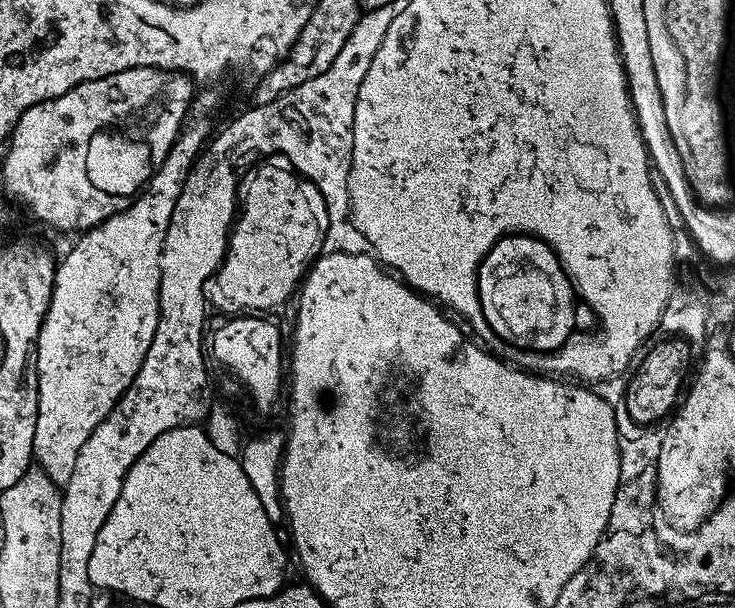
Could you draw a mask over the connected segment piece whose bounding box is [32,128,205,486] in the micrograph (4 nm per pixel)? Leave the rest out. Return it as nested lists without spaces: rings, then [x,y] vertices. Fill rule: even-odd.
[[[200,128],[181,131],[162,166],[156,169],[143,191],[127,205],[129,208],[125,212],[117,210],[97,228],[87,229],[77,239],[81,240],[65,254],[64,260],[62,256],[56,265],[52,301],[36,343],[38,418],[34,426],[32,454],[35,463],[58,486],[70,482],[74,462],[78,462],[78,450],[82,450],[86,438],[94,434],[106,414],[114,410],[130,382],[134,382],[138,370],[142,370],[150,342],[154,342],[160,321],[160,255],[166,230],[182,194],[182,186],[202,151],[203,140],[204,132]]]

